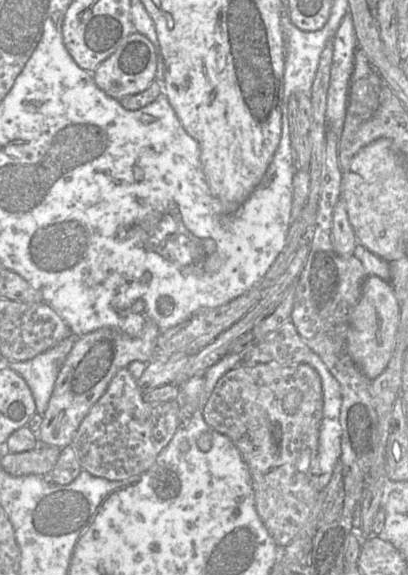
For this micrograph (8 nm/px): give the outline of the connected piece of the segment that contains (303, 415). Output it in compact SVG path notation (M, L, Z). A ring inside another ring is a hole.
M275 362L254 366L239 365L218 380L211 396L200 410L203 411L206 423L226 435L240 451L251 474L256 511L276 545L285 548L308 521L320 493L317 483L320 475L319 433L323 418L320 375L304 362L291 366ZM292 390L302 394L302 401L297 410L288 412L283 408L283 399Z

